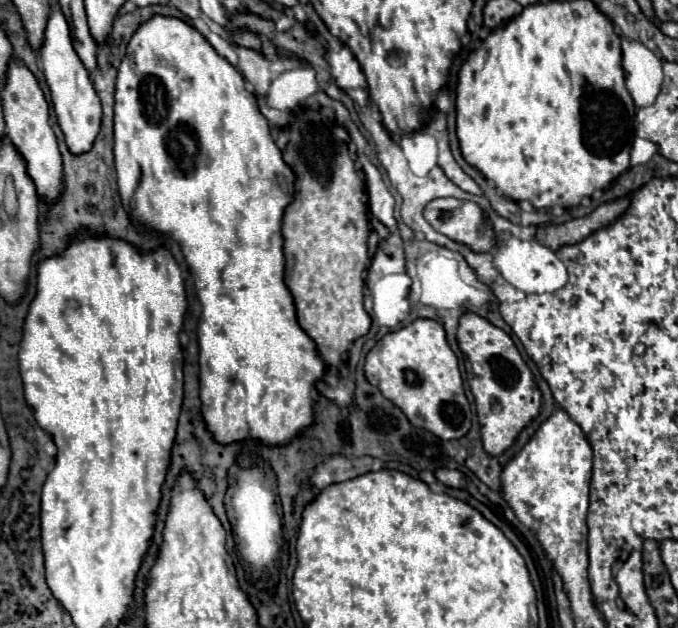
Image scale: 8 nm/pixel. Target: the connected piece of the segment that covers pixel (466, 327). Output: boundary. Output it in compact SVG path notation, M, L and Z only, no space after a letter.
M465 312L457 332L459 348L465 354L465 372L475 396L477 416L483 434L485 452L501 456L517 440L519 432L535 418L541 410L541 390L533 380L533 374L521 358L511 336L501 328L489 324L489 320Z

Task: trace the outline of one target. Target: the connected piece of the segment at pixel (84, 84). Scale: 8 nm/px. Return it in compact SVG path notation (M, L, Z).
M53 2L53 10L47 22L45 44L41 48L41 60L43 60L43 74L51 90L51 102L57 114L57 122L65 134L65 142L71 154L75 156L87 154L93 148L93 142L101 130L101 102L93 90L93 84L89 80L85 66L81 64L79 56L73 50L69 26L57 2Z

